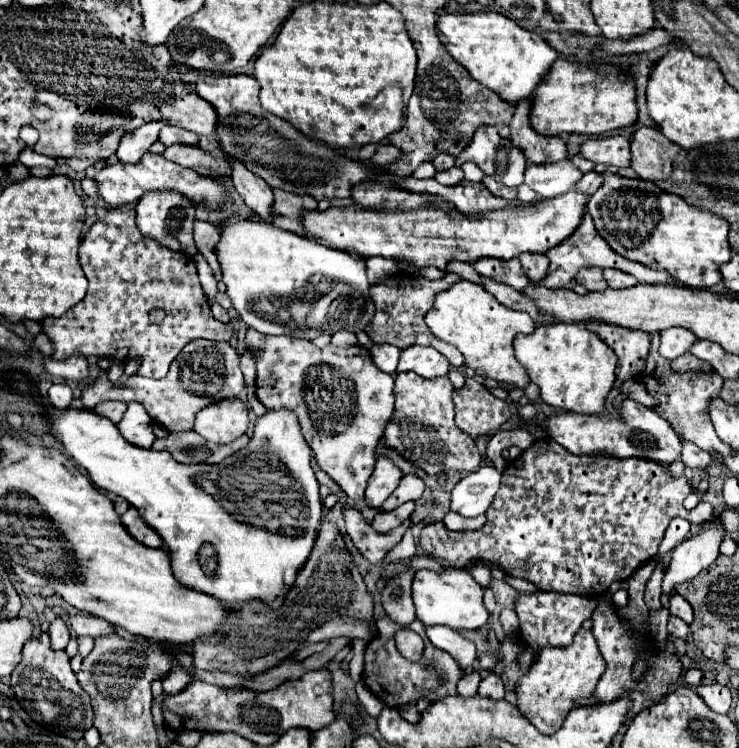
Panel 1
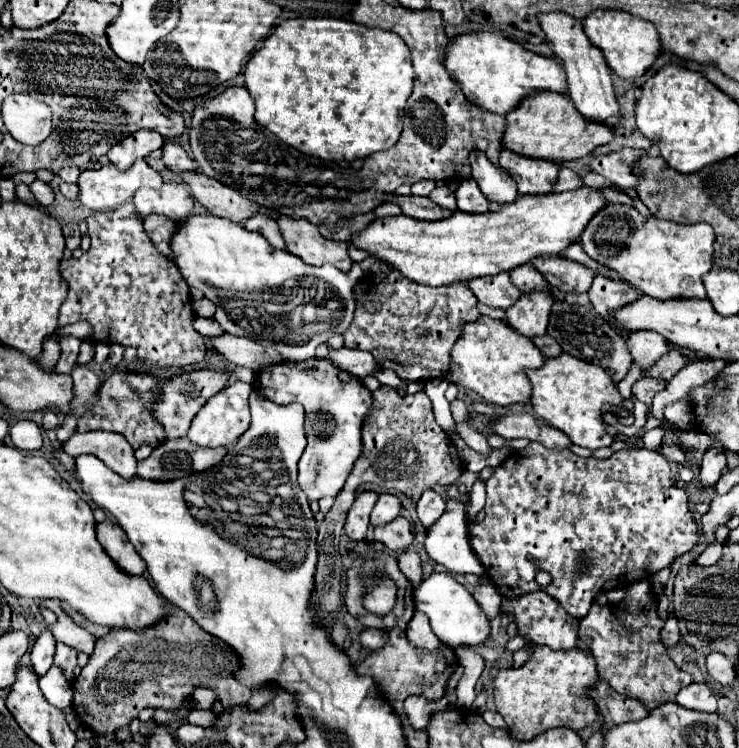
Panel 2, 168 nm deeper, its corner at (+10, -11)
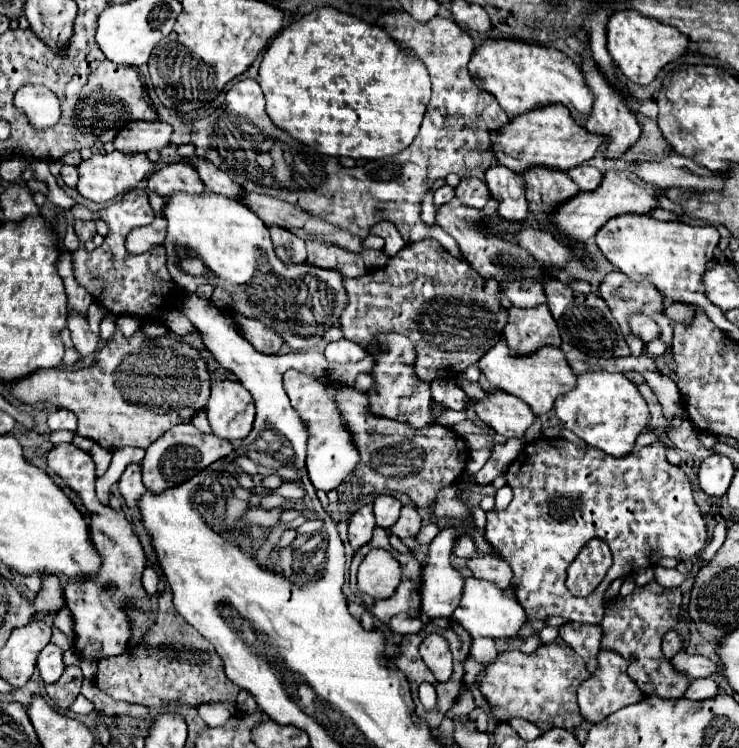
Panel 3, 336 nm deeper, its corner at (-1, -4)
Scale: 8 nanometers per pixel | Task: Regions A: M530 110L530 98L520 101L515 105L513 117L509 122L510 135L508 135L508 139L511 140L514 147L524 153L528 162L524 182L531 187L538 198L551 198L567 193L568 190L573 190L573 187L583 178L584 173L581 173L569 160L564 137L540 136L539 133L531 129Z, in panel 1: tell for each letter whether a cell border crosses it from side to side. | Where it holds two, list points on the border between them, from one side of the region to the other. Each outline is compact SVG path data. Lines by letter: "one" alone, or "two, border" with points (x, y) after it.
A: two, border (567, 158), (565, 157), (555, 162), (528, 164)

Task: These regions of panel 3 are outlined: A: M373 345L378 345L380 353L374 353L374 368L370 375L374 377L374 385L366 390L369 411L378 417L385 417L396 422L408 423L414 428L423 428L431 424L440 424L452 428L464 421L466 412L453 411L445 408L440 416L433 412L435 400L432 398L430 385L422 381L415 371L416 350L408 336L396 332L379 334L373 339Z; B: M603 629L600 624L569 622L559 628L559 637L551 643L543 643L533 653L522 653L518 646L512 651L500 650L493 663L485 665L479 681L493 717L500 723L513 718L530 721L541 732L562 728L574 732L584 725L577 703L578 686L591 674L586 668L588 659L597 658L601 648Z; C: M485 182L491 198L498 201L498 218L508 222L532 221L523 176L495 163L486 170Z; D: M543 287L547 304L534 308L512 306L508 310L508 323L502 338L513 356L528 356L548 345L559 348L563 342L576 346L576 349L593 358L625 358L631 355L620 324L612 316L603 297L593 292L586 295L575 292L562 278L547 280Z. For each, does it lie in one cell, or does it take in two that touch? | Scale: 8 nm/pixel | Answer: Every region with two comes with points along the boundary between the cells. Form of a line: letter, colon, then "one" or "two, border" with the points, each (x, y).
A: one
B: two, border (559, 635), (578, 655), (586, 660)
C: one
D: two, border (547, 304), (547, 309), (556, 323), (559, 336), (563, 341)

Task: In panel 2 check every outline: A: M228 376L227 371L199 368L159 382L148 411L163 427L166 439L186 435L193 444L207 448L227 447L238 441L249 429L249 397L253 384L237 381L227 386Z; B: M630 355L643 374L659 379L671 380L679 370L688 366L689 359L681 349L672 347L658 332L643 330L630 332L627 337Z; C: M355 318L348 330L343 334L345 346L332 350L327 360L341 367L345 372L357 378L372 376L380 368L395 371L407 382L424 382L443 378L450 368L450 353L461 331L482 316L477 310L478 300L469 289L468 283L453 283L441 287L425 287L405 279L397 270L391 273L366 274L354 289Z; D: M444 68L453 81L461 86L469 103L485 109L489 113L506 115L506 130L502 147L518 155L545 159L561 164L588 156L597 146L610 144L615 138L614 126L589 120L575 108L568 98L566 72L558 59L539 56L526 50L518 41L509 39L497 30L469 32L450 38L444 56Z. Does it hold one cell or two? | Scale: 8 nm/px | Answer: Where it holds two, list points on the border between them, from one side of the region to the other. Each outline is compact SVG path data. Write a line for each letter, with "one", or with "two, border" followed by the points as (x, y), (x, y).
A: two, border (227, 386), (213, 395), (191, 419), (186, 435)
B: two, border (672, 347), (648, 370), (643, 372)
C: two, border (344, 347), (368, 351), (380, 367)
D: two, border (567, 95), (552, 90), (534, 90), (505, 114)

